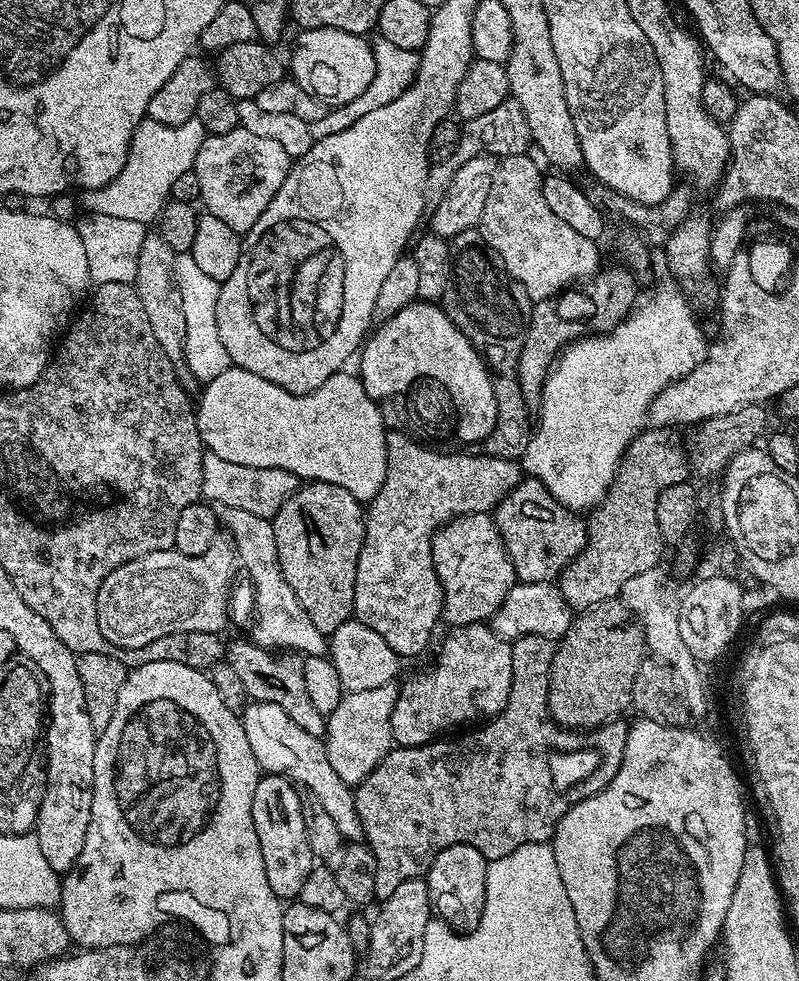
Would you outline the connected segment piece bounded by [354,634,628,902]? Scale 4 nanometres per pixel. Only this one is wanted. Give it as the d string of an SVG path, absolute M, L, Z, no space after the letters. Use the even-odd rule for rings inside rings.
M530 634L529 636L523 636L522 638L511 641L511 645L512 685L510 686L510 698L506 702L504 709L500 711L499 716L491 717L487 722L473 727L476 728L473 732L464 732L461 736L454 737L453 740L437 738L427 744L421 744L414 748L405 748L403 746L393 747L392 751L386 754L386 758L382 758L380 765L361 784L355 785L356 809L358 810L358 818L362 822L364 840L376 859L374 865L374 875L376 878L374 890L376 891L377 901L382 902L386 898L390 898L390 894L394 894L394 890L398 890L398 886L402 886L402 882L427 877L430 866L438 853L455 844L474 846L474 850L478 850L483 854L485 860L491 862L498 858L506 858L506 854L510 854L514 849L522 847L523 844L549 843L552 835L556 833L558 822L572 809L572 805L584 799L585 796L598 794L612 781L614 774L618 774L618 766L622 762L624 751L626 750L627 727L622 726L622 728L616 728L620 726L608 726L603 730L589 731L587 735L562 734L556 721L548 715L550 666L554 662L554 654L556 653L556 644L553 637ZM546 748L552 748L552 758L546 758L546 754L548 754Z

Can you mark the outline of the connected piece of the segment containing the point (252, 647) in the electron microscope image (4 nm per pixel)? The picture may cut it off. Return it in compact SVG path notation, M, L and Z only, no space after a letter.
M245 638L227 645L226 662L234 666L238 679L241 680L242 686L248 691L252 700L272 702L274 706L282 706L282 710L286 710L286 714L290 714L290 718L294 718L294 722L298 722L298 726L302 726L308 734L323 737L326 716L323 711L320 713L316 709L316 704L312 701L312 692L308 689L307 678L304 677L306 660L303 655L291 650L284 650L277 654Z

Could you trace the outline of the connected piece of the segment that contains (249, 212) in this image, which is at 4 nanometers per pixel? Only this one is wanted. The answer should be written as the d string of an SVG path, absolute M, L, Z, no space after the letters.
M243 127L230 134L205 135L198 150L194 175L200 200L214 218L222 218L230 230L246 234L266 210L266 200L278 187L278 146L273 138L259 137Z

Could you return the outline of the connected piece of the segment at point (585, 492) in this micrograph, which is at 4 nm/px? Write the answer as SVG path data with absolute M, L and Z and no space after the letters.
M675 283L664 284L660 288L660 300L644 300L641 299L625 316L621 324L611 329L607 334L600 334L604 336L588 336L577 339L575 342L568 345L564 349L559 360L556 362L552 371L548 374L548 380L544 383L544 395L540 397L538 411L540 411L540 425L539 422L535 425L532 433L532 439L528 442L528 451L526 453L526 461L528 460L528 468L526 464L526 472L529 477L541 480L545 488L555 498L559 504L563 504L570 512L577 514L583 513L582 510L591 510L599 504L600 499L608 492L608 487L612 485L612 480L616 476L616 470L620 466L620 461L624 458L624 453L628 451L628 445L640 435L641 431L635 429L635 422L632 419L632 411L638 410L642 398L646 398L646 394L650 388L654 386L660 387L660 384L667 387L668 384L674 383L683 376L690 374L704 358L708 355L710 347L709 341L704 341L704 332L700 329L700 324L696 321L696 312L692 309L692 304L675 288Z

